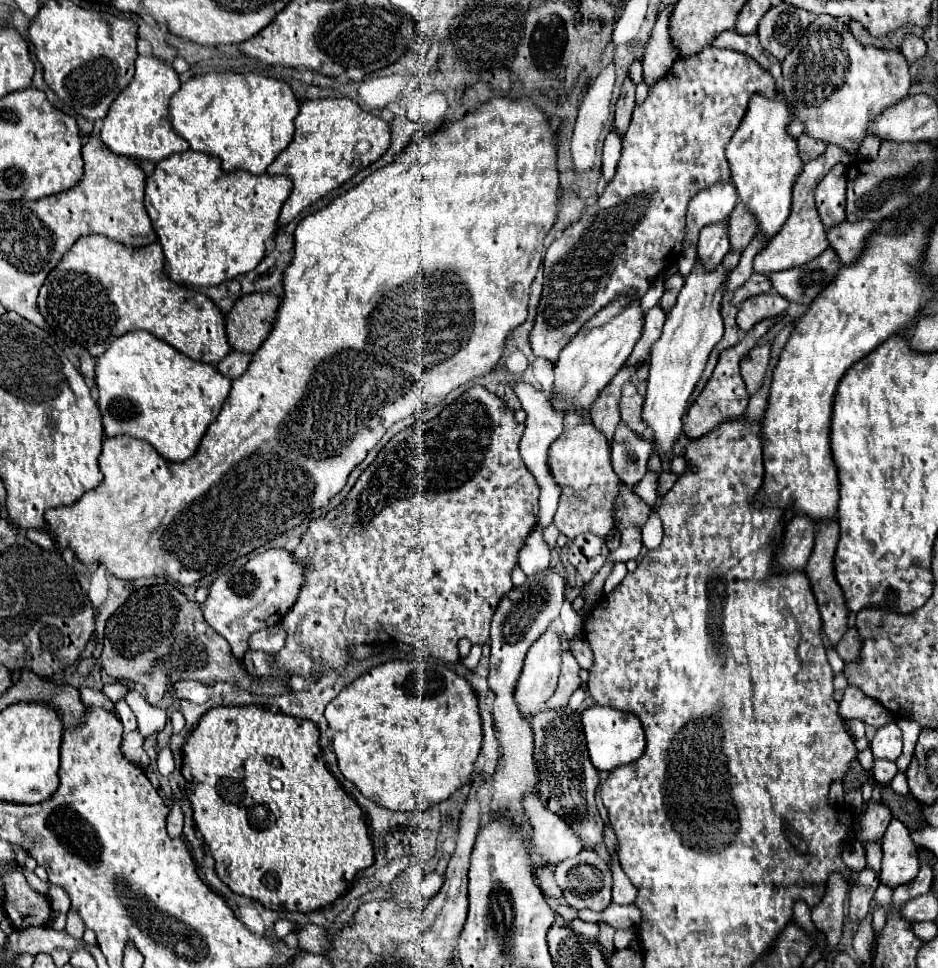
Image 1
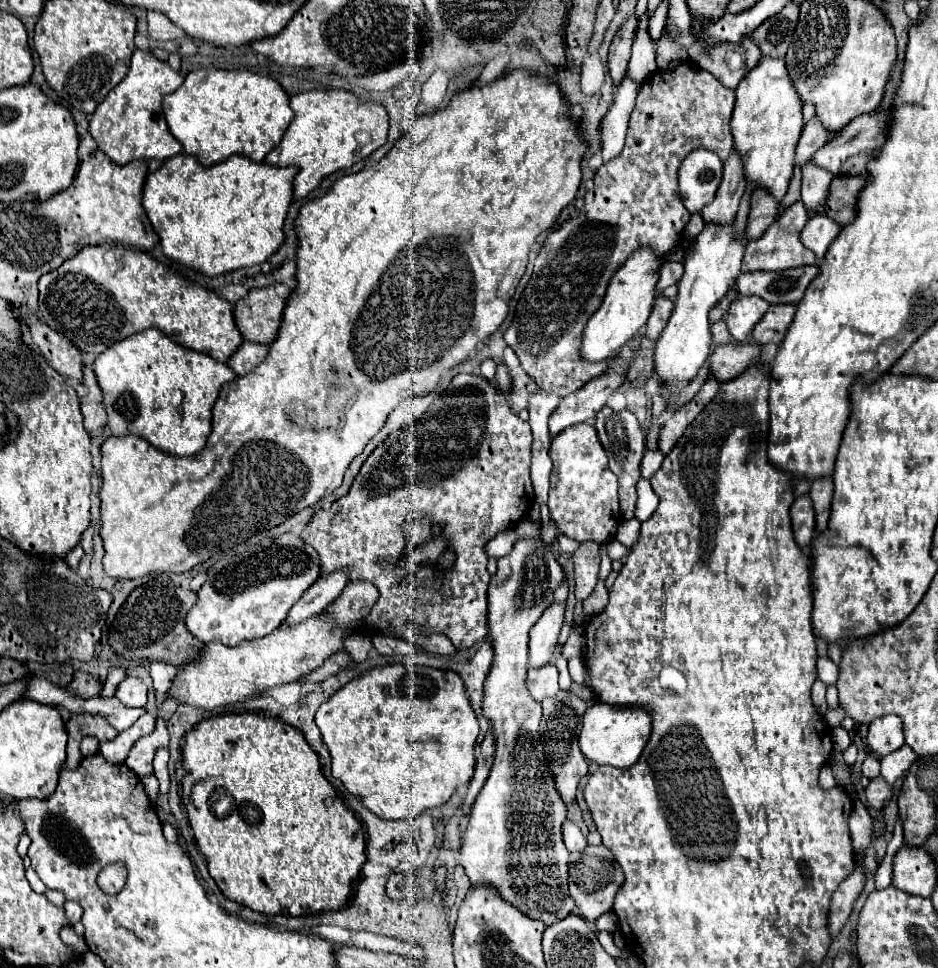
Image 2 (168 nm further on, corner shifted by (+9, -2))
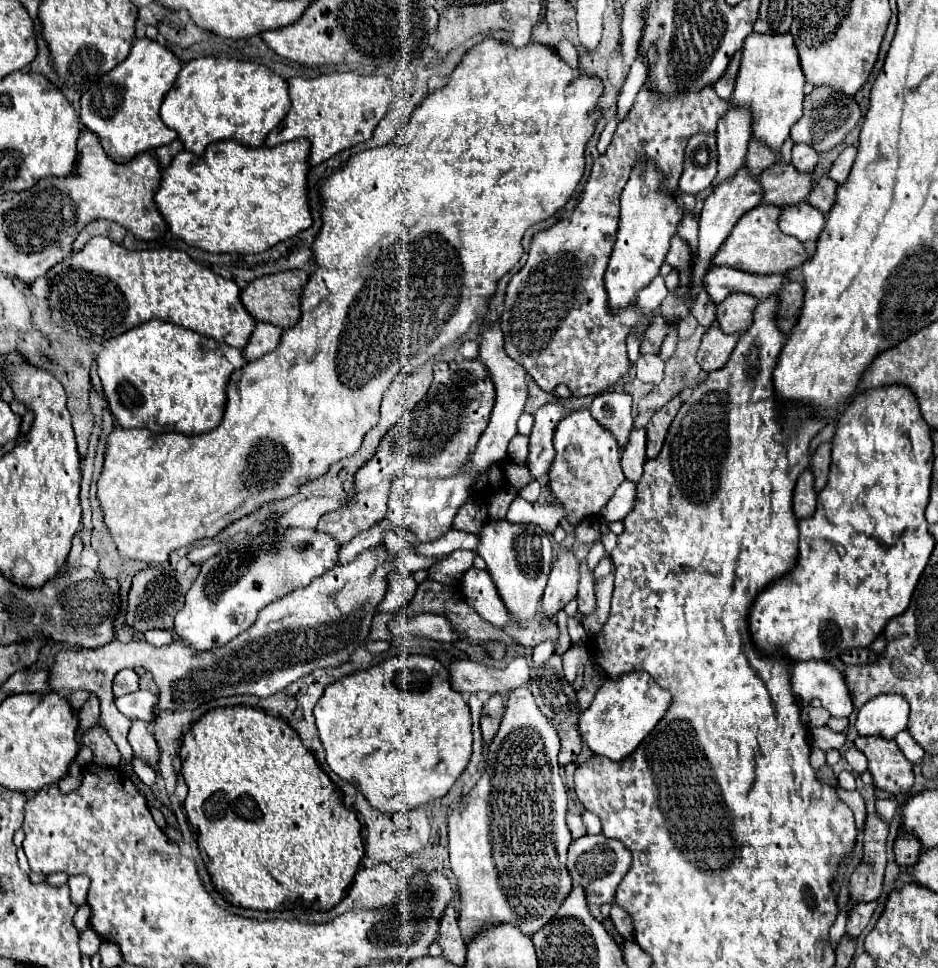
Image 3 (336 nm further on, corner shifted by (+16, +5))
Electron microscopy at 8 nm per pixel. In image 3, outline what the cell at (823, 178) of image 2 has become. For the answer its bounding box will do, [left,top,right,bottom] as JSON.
[792,144,818,172]

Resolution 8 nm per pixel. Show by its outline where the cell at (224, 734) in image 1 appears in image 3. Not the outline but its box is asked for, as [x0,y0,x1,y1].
[180,706,364,912]

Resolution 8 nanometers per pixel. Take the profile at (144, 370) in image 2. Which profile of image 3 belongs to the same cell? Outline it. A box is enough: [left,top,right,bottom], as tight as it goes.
[96,320,246,434]

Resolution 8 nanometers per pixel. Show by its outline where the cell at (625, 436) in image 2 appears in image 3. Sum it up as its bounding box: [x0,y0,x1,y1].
[590,392,634,448]

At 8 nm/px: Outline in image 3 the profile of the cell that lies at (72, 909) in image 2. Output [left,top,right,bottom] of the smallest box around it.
[68,874,90,906]

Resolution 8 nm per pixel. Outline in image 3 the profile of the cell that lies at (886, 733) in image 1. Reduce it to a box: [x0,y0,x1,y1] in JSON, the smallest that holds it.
[856,694,910,738]

